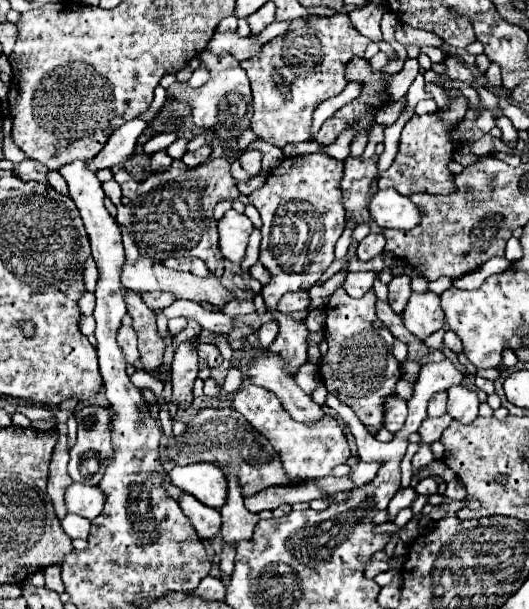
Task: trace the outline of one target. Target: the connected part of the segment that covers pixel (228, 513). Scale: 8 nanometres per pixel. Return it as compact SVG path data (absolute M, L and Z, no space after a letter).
M227 474L227 502L219 510L223 516L223 526L221 526L221 536L225 544L229 546L239 546L239 542L251 538L255 524L259 522L257 514L251 514L243 506L243 494L239 490L239 478L235 474Z

